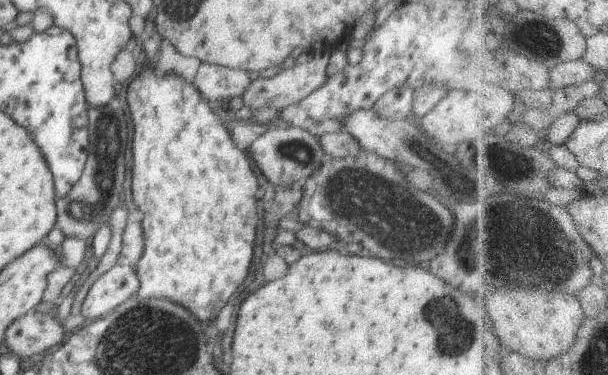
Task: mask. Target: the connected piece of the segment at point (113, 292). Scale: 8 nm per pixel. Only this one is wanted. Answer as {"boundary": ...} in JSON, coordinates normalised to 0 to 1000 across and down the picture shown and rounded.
{"boundary":[[[192,709],[166,733],[148,765],[132,837],[145,853],[173,848],[209,805],[230,765],[222,715]]]}

